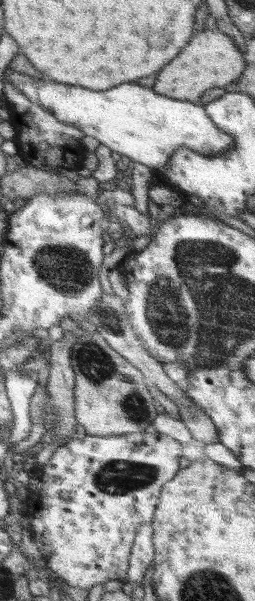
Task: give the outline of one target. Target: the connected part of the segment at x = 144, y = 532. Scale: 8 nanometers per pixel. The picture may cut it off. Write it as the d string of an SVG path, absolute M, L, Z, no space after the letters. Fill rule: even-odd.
M146 523L137 531L136 541L133 543L132 554L129 558L129 577L125 582L135 582L136 585L144 579L144 573L148 571L152 559L154 559L154 547L152 541L154 529L151 523Z

